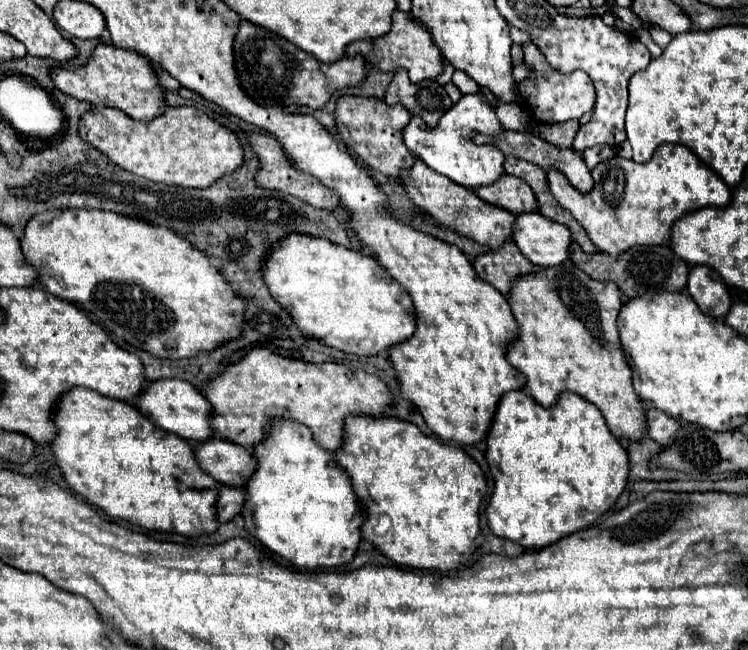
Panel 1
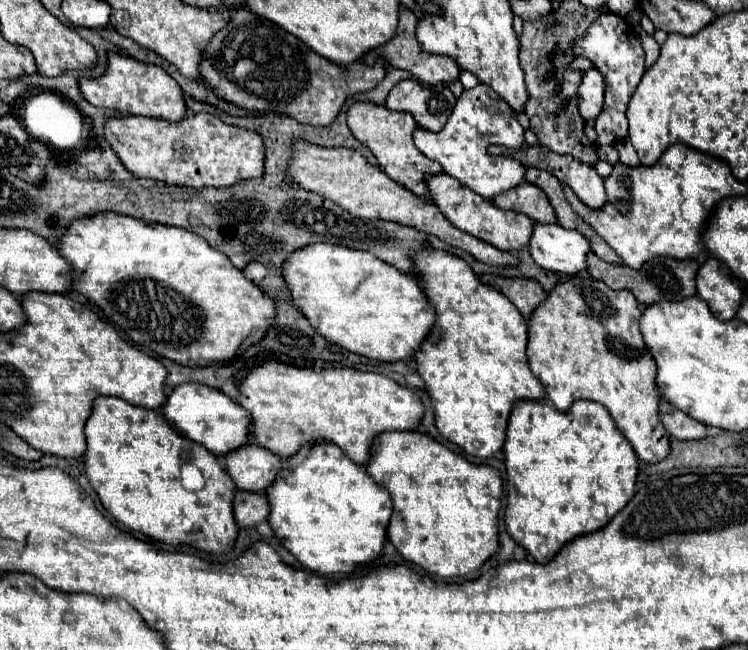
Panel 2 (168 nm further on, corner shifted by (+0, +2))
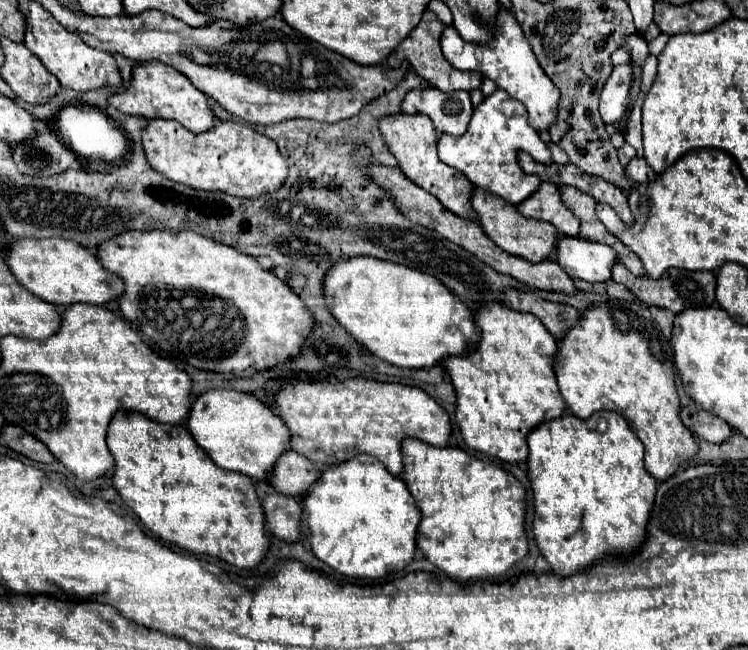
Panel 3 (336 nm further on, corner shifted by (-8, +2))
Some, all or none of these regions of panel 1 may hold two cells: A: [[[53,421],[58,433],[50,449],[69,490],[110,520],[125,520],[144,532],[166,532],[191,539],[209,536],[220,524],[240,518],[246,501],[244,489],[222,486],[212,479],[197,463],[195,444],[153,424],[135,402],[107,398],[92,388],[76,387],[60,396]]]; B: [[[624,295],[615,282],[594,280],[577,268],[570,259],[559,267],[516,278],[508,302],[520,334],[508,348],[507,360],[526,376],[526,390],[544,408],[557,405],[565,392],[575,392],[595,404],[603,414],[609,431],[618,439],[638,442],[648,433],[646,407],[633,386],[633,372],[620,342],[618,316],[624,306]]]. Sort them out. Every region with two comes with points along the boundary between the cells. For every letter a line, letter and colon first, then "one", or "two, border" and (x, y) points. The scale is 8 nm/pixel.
A: two, border (222, 486), (218, 491), (215, 505), (216, 519), (220, 523)
B: one

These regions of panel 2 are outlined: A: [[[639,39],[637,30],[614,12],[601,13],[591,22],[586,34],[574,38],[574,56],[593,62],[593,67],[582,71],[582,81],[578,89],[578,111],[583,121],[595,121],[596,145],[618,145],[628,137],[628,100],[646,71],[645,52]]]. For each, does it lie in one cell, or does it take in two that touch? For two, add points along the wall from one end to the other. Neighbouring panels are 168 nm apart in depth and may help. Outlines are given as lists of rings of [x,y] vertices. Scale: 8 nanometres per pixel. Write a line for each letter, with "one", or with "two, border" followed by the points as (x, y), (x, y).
A: two, border (591, 67), (594, 67), (601, 75), (605, 87), (602, 105), (595, 120)

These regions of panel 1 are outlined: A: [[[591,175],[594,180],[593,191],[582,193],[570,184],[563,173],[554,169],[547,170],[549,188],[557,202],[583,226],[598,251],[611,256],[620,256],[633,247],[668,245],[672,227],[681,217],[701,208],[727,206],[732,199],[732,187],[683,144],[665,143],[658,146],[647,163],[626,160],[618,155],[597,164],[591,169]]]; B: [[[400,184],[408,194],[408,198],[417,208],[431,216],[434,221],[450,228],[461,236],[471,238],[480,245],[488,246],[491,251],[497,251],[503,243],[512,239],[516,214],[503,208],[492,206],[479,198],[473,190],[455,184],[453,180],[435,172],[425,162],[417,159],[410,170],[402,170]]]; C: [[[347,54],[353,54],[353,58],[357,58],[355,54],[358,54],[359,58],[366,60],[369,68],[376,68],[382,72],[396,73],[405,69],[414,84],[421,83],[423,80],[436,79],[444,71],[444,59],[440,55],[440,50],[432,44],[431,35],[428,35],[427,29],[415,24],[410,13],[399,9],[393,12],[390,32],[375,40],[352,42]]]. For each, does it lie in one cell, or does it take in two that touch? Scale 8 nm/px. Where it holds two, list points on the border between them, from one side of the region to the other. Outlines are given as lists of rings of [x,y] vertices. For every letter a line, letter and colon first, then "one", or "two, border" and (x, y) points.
A: one
B: one
C: one

